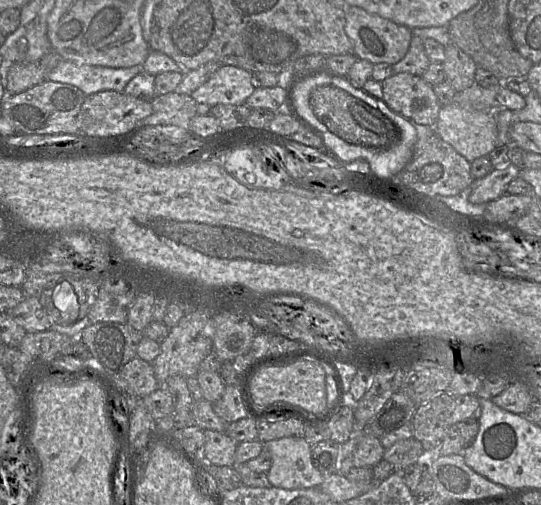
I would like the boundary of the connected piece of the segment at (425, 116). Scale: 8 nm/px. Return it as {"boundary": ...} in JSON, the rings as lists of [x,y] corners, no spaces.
{"boundary":[[[410,73],[393,74],[381,82],[383,101],[413,125],[435,126],[442,107],[433,87]]]}

